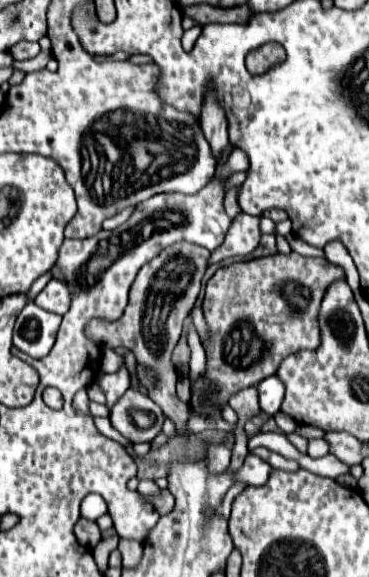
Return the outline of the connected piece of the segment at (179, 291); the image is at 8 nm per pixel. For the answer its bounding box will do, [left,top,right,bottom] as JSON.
[86,242,210,436]

